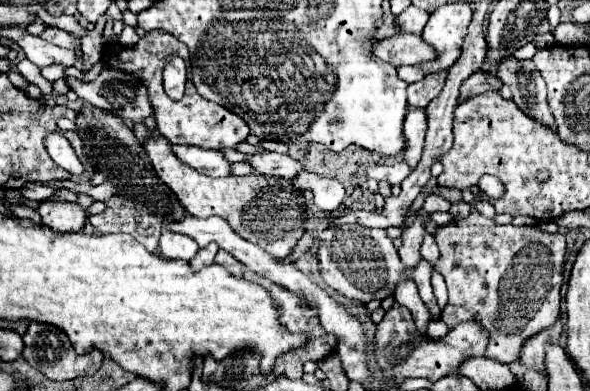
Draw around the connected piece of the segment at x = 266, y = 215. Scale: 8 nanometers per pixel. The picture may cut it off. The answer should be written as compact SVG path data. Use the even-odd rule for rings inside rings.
M149 137L145 143L145 151L161 181L175 193L175 197L181 201L181 205L189 215L223 217L237 235L249 239L251 243L257 243L275 259L285 259L299 241L299 235L303 235L307 223L305 197L301 191L293 187L289 179L267 177L267 175L213 179L197 173L191 167L183 167L179 159L175 159L171 143L167 143L163 137L157 139Z

